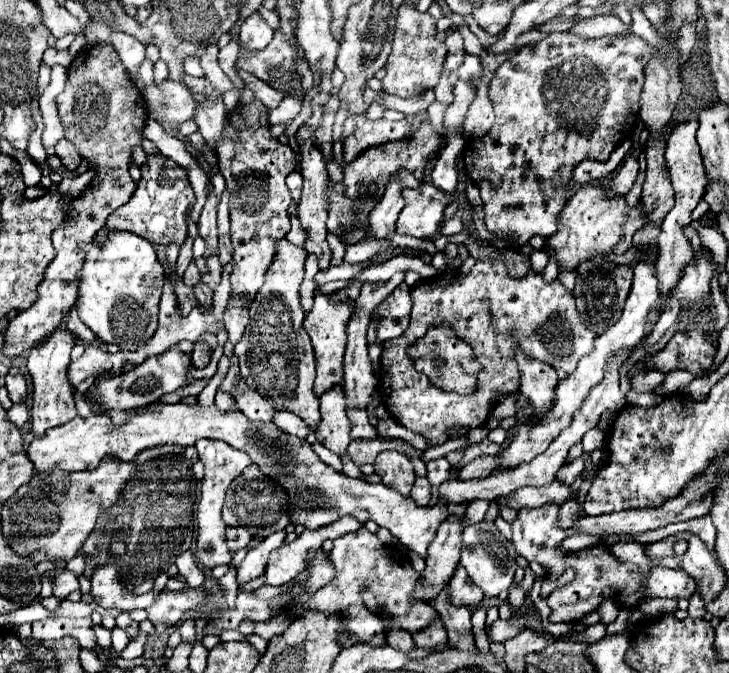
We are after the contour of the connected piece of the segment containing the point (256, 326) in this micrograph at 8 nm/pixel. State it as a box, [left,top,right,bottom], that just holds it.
[235,238,319,426]

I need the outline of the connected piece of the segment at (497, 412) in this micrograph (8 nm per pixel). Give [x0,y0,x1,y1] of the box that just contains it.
[491,394,519,418]

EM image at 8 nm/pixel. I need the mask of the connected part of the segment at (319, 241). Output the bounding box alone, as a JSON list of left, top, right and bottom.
[297,104,331,270]

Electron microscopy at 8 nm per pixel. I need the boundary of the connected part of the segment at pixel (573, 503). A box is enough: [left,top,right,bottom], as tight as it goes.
[559,498,585,528]

